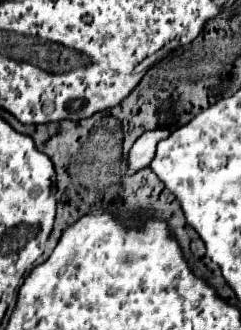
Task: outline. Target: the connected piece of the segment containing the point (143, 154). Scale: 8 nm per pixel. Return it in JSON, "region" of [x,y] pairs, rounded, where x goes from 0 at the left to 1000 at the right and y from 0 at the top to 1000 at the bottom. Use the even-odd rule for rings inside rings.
{"region":[[[639,391],[639,397],[606,397],[598,409],[581,409],[531,464],[523,530],[556,530],[564,518],[614,506],[647,464],[656,427],[689,421],[697,409],[705,409],[705,397],[689,397],[689,391]]]}

